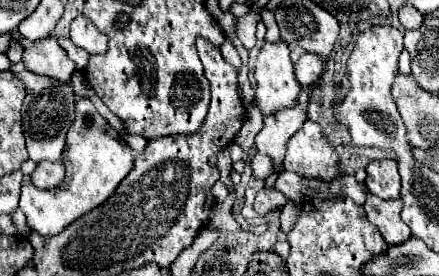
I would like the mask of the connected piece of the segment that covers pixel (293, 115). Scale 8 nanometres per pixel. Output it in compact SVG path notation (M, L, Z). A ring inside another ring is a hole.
M304 88L304 98L300 98L300 106L290 110L280 110L264 118L264 128L258 132L254 146L258 148L258 152L264 152L272 158L276 172L284 170L286 142L304 124L308 102L310 102L310 90Z

